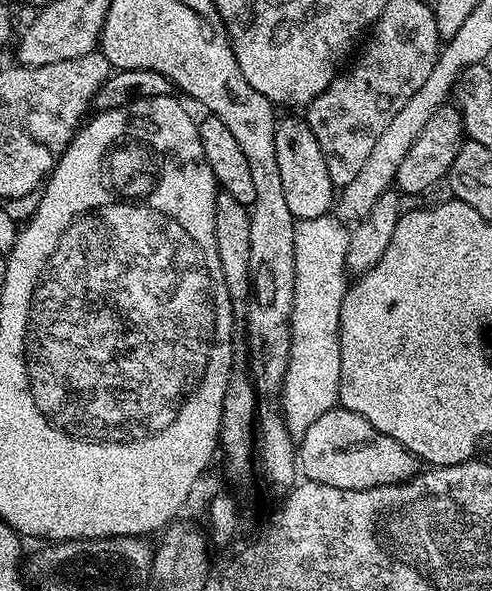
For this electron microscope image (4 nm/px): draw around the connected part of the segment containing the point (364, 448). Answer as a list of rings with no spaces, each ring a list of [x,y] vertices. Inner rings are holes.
[[[344,406],[333,407],[324,417],[300,437],[296,447],[298,465],[306,479],[320,485],[336,485],[336,489],[372,489],[380,485],[407,483],[420,471],[420,460],[400,441],[380,433],[360,413],[352,413]]]

